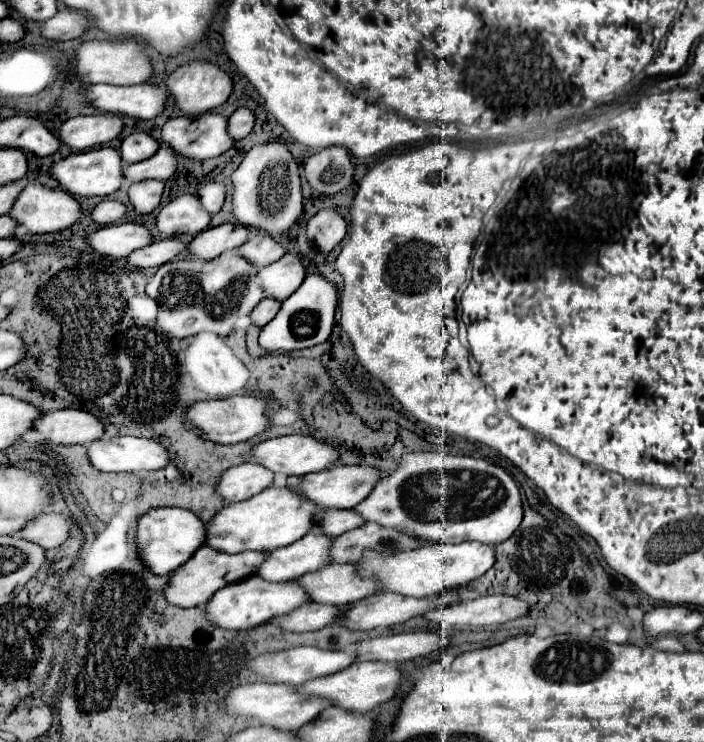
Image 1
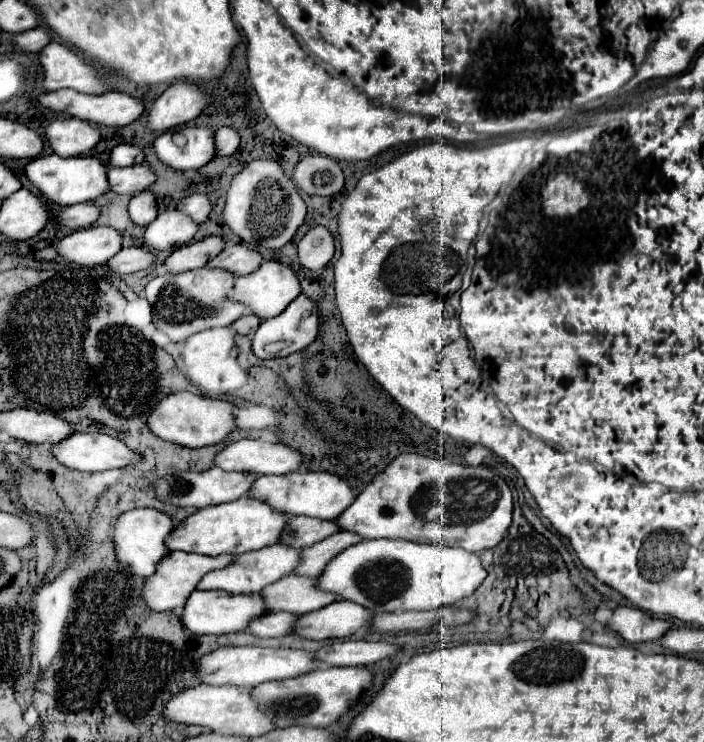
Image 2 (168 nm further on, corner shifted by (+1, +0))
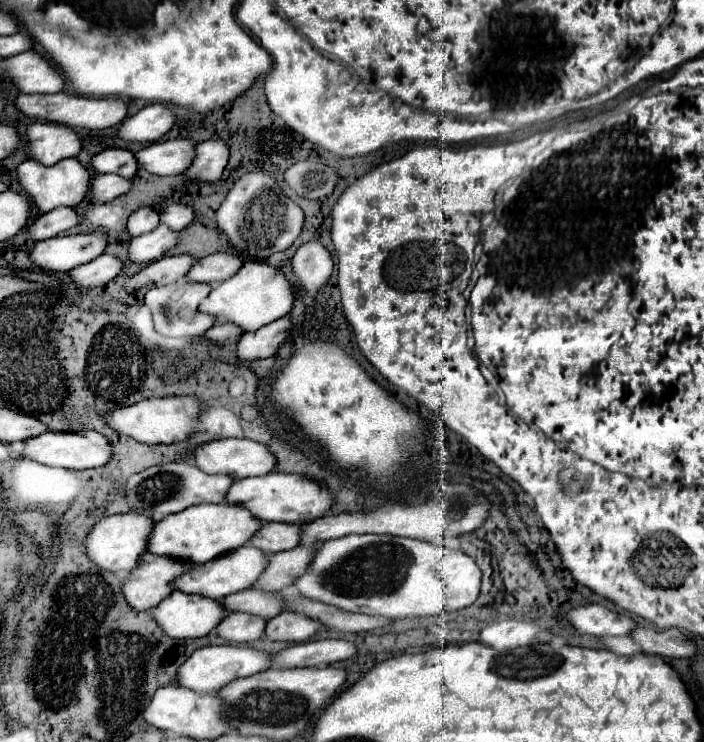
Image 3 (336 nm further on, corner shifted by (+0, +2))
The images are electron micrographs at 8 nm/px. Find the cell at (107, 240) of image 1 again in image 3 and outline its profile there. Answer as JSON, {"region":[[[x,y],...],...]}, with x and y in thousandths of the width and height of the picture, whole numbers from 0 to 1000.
{"region":[[[139,310],[131,315],[80,318],[71,323],[51,326],[43,350],[63,367],[97,367],[125,350],[142,345],[151,334],[151,313]]]}

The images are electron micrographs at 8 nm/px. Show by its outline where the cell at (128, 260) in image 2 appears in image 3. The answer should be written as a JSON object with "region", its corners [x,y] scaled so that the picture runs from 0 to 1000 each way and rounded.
{"region":[[[142,342],[136,350],[128,350],[122,356],[114,356],[111,361],[102,361],[97,369],[114,388],[139,388],[151,385],[159,375],[168,372],[173,361],[173,353],[156,342]]]}

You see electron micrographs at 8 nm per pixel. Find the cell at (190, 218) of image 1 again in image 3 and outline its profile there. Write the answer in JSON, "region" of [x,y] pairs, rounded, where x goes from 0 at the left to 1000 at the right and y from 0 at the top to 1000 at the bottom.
{"region":[[[227,302],[219,313],[185,323],[182,350],[190,356],[210,356],[227,350],[244,332],[250,332],[250,326],[253,313],[244,313],[241,307],[233,307],[233,302]]]}

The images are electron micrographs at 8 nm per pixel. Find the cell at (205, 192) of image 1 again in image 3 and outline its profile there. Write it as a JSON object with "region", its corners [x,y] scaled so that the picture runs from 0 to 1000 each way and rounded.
{"region":[[[241,275],[241,278],[233,280],[233,286],[227,288],[227,302],[236,302],[236,305],[244,307],[247,313],[256,313],[256,310],[264,307],[273,296],[276,296],[276,283],[273,283],[270,278],[261,278],[261,275]]]}

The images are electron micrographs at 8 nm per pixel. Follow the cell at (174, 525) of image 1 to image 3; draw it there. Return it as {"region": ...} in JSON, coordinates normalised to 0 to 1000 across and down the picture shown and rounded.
{"region":[[[196,690],[151,695],[139,701],[122,720],[119,744],[145,768],[185,771],[188,765],[193,765],[193,755],[199,755],[199,749],[207,744],[207,725],[213,714],[216,714],[216,701],[210,701],[210,695]]]}

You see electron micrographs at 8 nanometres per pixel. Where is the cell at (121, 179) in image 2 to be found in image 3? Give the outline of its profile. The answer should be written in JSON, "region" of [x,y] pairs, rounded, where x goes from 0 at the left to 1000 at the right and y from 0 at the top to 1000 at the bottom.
{"region":[[[139,235],[139,237],[134,237],[125,259],[128,259],[128,264],[134,270],[148,275],[148,272],[162,270],[165,264],[179,261],[185,251],[188,251],[188,243],[176,243],[170,237],[159,237],[159,235],[153,235],[153,237],[142,237]]]}

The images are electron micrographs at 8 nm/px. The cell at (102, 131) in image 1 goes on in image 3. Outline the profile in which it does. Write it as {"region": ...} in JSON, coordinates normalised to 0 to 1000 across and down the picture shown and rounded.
{"region":[[[71,164],[43,167],[34,181],[34,191],[40,213],[60,224],[77,224],[82,216],[111,210],[116,199],[114,186],[102,173]]]}

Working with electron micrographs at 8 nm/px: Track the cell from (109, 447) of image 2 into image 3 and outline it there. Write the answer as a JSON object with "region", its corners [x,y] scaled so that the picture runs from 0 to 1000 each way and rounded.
{"region":[[[122,580],[122,582],[63,582],[57,588],[37,593],[31,615],[43,617],[48,623],[65,625],[65,628],[82,628],[82,631],[97,631],[97,633],[122,633],[122,631],[139,631],[148,623],[153,623],[159,615],[159,601],[145,585],[139,585],[134,580]]]}

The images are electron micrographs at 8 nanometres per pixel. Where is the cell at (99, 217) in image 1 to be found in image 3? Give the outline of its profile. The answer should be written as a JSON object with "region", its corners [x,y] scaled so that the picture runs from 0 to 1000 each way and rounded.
{"region":[[[82,280],[68,288],[57,288],[48,299],[40,302],[40,318],[48,326],[77,321],[99,307],[105,307],[114,299],[114,291],[105,280]]]}

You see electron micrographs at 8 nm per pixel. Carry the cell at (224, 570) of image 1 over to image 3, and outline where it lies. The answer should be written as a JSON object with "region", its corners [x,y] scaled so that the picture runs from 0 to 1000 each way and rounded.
{"region":[[[207,744],[202,747],[196,765],[190,765],[176,782],[173,801],[185,819],[210,822],[244,801],[241,784],[261,768],[264,760],[259,755],[241,755]]]}

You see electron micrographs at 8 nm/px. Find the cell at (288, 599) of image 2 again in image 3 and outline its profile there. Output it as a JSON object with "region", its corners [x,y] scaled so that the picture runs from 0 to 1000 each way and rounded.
{"region":[[[361,792],[321,803],[318,809],[313,809],[313,814],[324,825],[349,825],[349,827],[361,827],[378,836],[398,827],[398,801],[364,798]]]}

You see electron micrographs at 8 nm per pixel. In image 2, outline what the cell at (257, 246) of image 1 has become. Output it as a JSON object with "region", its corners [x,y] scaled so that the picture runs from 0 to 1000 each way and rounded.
{"region":[[[322,329],[320,337],[297,356],[300,361],[317,361],[317,364],[328,364],[337,372],[348,372],[365,364],[371,353],[374,353],[374,345],[365,337],[348,329]]]}

